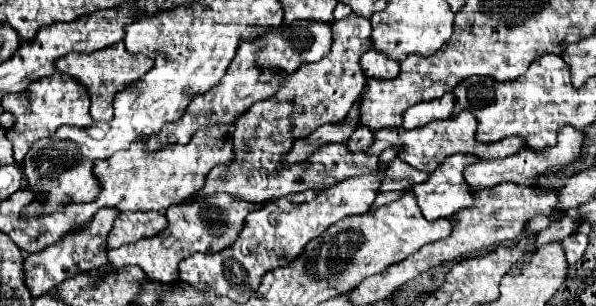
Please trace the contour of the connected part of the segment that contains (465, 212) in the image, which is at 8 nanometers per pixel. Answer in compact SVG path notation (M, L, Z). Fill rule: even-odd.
M501 183L499 187L493 187L491 191L477 191L477 193L473 193L473 199L475 201L471 207L461 209L451 217L453 231L447 239L421 247L415 255L411 255L419 273L423 273L431 267L437 267L445 261L455 261L459 257L471 255L485 247L501 245L503 241L515 241L523 233L525 225L535 215L549 215L551 207L555 207L553 191L521 187L521 185L513 185L513 183Z

